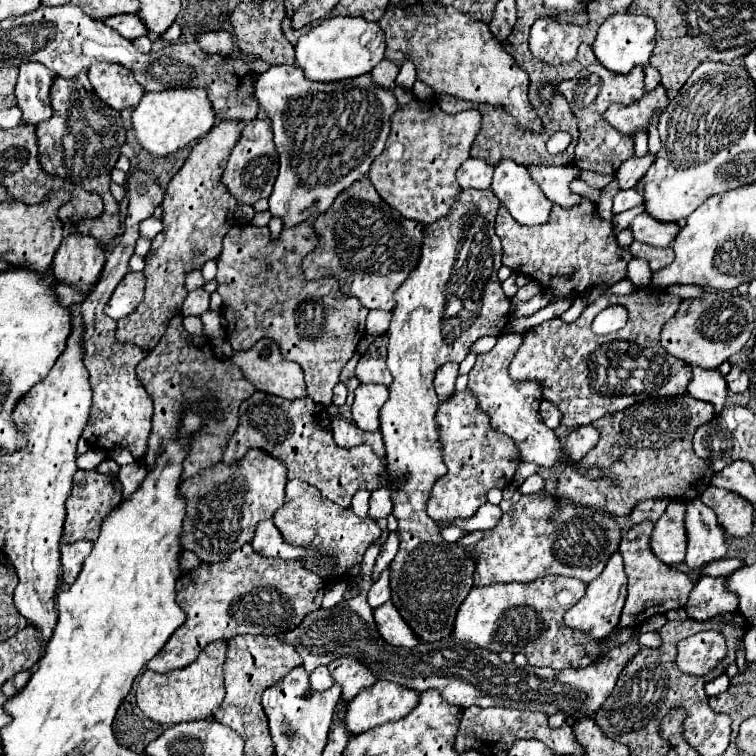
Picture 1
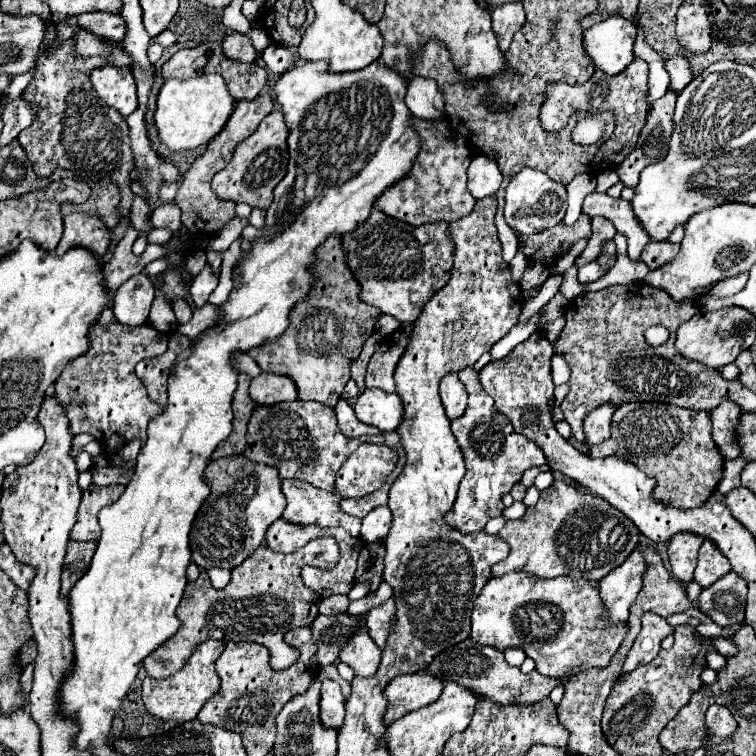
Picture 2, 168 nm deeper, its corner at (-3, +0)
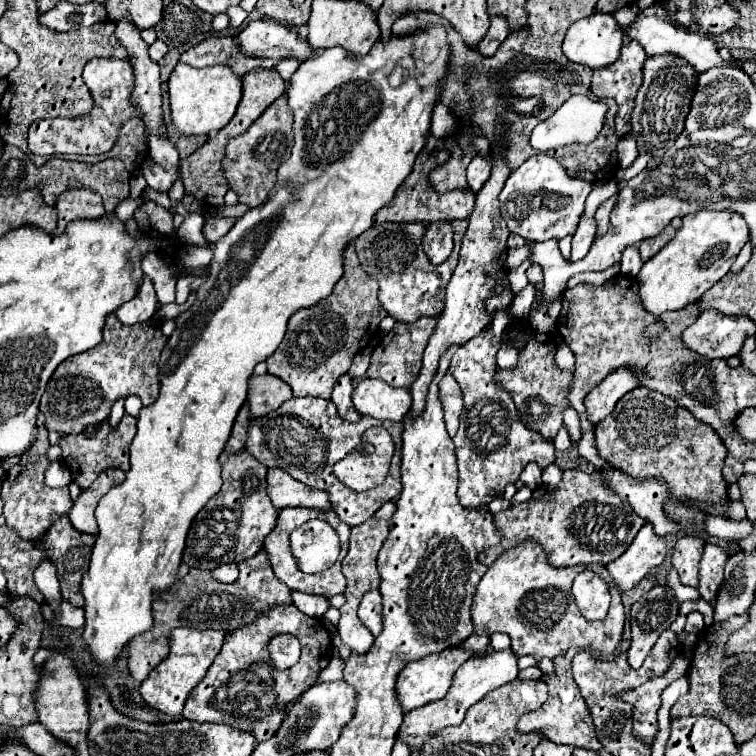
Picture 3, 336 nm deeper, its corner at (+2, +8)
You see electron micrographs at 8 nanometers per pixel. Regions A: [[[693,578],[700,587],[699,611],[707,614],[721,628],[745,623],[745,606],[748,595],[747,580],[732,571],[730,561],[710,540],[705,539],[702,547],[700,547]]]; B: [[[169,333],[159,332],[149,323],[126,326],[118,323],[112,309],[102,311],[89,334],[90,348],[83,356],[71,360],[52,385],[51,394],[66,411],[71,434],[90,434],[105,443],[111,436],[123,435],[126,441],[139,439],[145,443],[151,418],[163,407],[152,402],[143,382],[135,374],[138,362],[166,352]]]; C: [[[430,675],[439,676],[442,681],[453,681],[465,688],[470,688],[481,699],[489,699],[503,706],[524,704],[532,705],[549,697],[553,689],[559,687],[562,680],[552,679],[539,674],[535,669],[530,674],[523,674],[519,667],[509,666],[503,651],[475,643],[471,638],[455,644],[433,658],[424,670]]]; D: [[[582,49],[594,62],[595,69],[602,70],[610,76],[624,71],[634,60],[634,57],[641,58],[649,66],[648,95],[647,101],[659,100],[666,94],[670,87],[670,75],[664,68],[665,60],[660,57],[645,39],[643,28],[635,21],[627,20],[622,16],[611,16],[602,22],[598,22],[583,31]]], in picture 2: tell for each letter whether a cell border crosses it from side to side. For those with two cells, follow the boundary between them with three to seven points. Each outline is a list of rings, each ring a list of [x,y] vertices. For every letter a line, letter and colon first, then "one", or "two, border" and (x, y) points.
A: two, border (731, 571), (722, 575), (709, 586), (700, 589)
B: one
C: one
D: two, border (635, 23), (636, 35), (632, 47), (635, 56)

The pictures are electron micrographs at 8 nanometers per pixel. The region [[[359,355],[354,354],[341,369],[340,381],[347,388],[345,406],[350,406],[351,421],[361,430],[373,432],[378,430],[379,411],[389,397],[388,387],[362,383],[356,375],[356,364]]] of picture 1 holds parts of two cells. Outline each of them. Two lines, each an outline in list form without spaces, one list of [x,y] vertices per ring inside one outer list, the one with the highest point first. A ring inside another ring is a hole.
[[[354,354],[351,359],[349,359],[349,362],[345,364],[345,366],[341,369],[340,373],[340,381],[345,387],[347,388],[347,399],[345,406],[351,406],[354,402],[354,390],[356,390],[357,386],[359,384],[362,384],[361,381],[359,381],[359,378],[357,378],[356,375],[356,364],[359,361],[359,355]]]
[[[362,383],[354,390],[354,402],[351,405],[350,418],[361,430],[373,432],[378,430],[379,411],[389,397],[388,387]]]

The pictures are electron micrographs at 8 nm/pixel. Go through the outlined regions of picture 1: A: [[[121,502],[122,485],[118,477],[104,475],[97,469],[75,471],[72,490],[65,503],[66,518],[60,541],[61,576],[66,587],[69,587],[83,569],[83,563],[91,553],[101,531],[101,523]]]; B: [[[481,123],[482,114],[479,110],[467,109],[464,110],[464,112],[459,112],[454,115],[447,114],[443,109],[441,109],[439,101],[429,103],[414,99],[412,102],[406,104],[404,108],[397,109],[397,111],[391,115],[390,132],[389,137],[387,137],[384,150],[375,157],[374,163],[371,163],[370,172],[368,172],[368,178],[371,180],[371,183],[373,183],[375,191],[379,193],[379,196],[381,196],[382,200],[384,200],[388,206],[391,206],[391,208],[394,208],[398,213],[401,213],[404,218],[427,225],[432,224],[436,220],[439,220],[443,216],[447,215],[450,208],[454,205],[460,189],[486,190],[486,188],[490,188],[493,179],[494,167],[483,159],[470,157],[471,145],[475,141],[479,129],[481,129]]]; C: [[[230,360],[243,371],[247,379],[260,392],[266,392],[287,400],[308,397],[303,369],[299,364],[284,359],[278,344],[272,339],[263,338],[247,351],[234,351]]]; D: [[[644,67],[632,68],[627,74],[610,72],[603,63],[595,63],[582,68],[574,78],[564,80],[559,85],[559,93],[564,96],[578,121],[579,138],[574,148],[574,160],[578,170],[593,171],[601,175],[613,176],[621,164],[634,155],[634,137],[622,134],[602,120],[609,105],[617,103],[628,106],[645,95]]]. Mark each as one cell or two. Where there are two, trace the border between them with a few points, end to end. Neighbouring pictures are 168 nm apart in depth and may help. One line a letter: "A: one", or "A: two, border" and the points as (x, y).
A: two, border (94, 542), (91, 539), (78, 539), (62, 545)
B: two, border (470, 157), (455, 172), (455, 178), (460, 188)
C: one
D: one

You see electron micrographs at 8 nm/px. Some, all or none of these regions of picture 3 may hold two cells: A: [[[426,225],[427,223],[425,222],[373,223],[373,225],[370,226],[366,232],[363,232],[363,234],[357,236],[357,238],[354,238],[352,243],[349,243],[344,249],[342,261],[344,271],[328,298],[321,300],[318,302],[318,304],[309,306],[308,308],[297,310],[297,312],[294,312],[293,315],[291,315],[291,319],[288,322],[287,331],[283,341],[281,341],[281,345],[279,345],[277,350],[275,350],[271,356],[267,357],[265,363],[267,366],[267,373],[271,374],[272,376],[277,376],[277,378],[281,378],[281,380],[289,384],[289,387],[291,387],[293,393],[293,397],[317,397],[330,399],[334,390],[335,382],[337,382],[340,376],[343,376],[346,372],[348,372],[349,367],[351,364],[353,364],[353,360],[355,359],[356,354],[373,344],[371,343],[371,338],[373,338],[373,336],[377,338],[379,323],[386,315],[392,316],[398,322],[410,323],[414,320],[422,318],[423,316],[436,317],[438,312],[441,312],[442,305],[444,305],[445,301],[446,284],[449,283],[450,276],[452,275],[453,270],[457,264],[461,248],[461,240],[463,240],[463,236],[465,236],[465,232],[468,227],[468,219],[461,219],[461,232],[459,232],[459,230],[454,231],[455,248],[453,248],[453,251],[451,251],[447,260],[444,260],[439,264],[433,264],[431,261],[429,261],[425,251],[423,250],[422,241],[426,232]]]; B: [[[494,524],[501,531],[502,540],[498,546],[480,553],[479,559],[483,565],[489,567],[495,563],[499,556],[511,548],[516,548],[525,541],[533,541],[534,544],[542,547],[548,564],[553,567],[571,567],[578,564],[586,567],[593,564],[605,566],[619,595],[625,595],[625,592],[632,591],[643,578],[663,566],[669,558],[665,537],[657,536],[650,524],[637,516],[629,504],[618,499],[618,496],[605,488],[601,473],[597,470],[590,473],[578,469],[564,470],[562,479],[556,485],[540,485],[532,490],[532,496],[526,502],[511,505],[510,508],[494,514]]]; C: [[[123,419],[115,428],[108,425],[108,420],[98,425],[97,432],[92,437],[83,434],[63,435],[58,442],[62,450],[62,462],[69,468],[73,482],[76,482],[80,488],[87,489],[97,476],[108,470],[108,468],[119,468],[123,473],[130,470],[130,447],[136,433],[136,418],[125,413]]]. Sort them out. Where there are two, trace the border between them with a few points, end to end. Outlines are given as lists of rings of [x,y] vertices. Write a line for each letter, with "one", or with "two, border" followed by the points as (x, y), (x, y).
A: two, border (352, 243), (360, 266), (377, 283), (377, 301), (387, 314)
B: two, border (646, 523), (638, 530), (628, 546), (617, 557), (604, 565)
C: one

